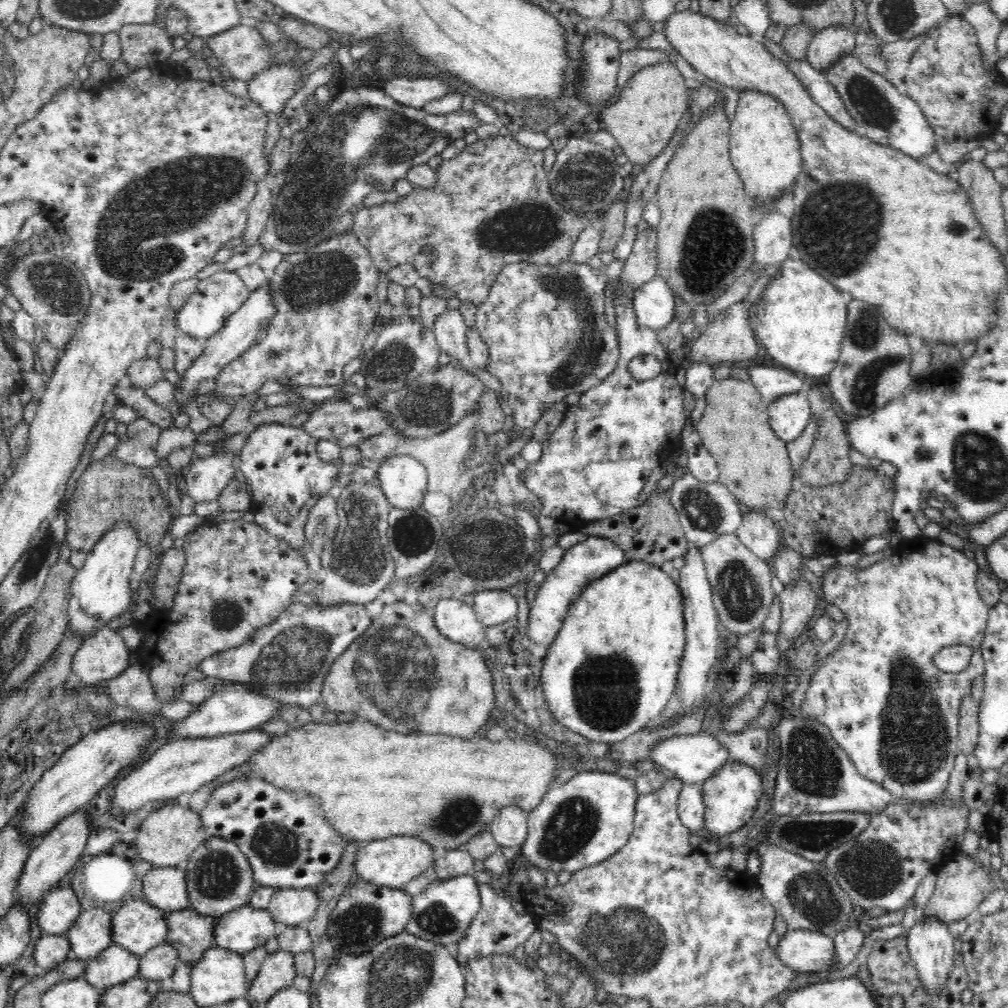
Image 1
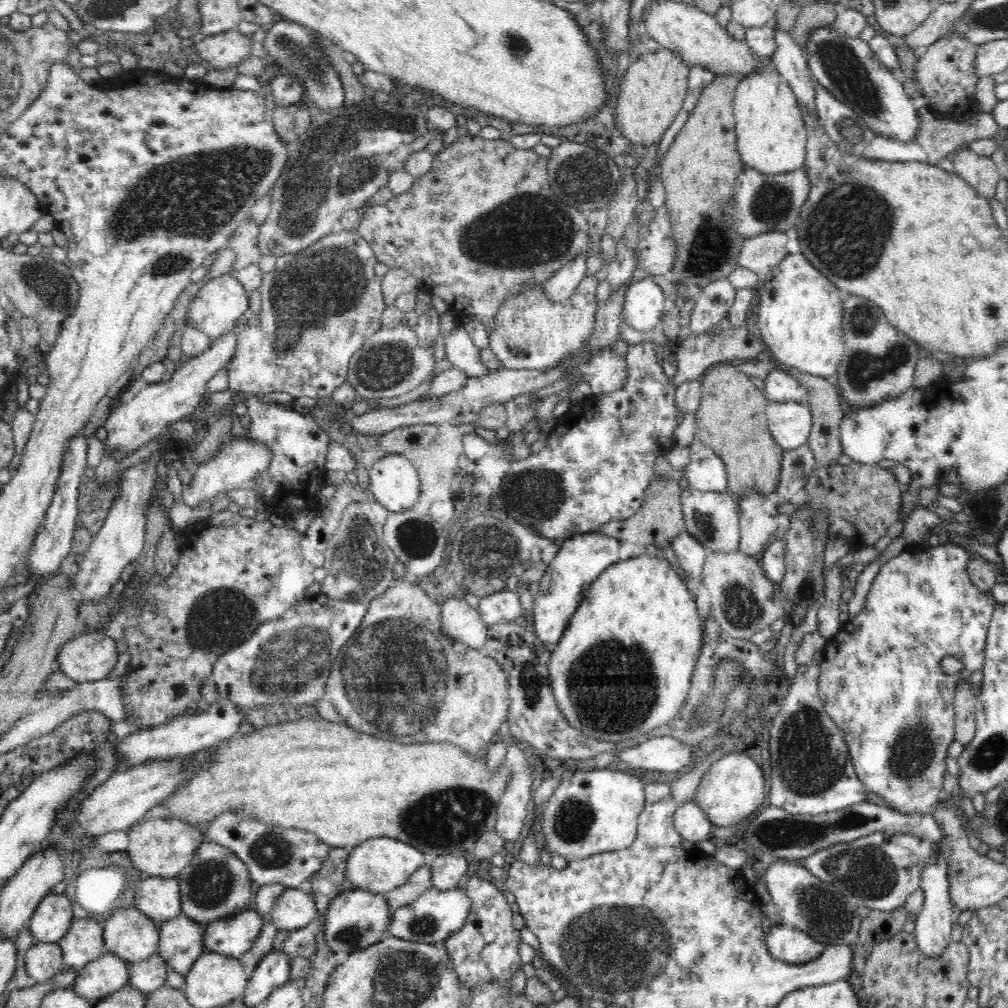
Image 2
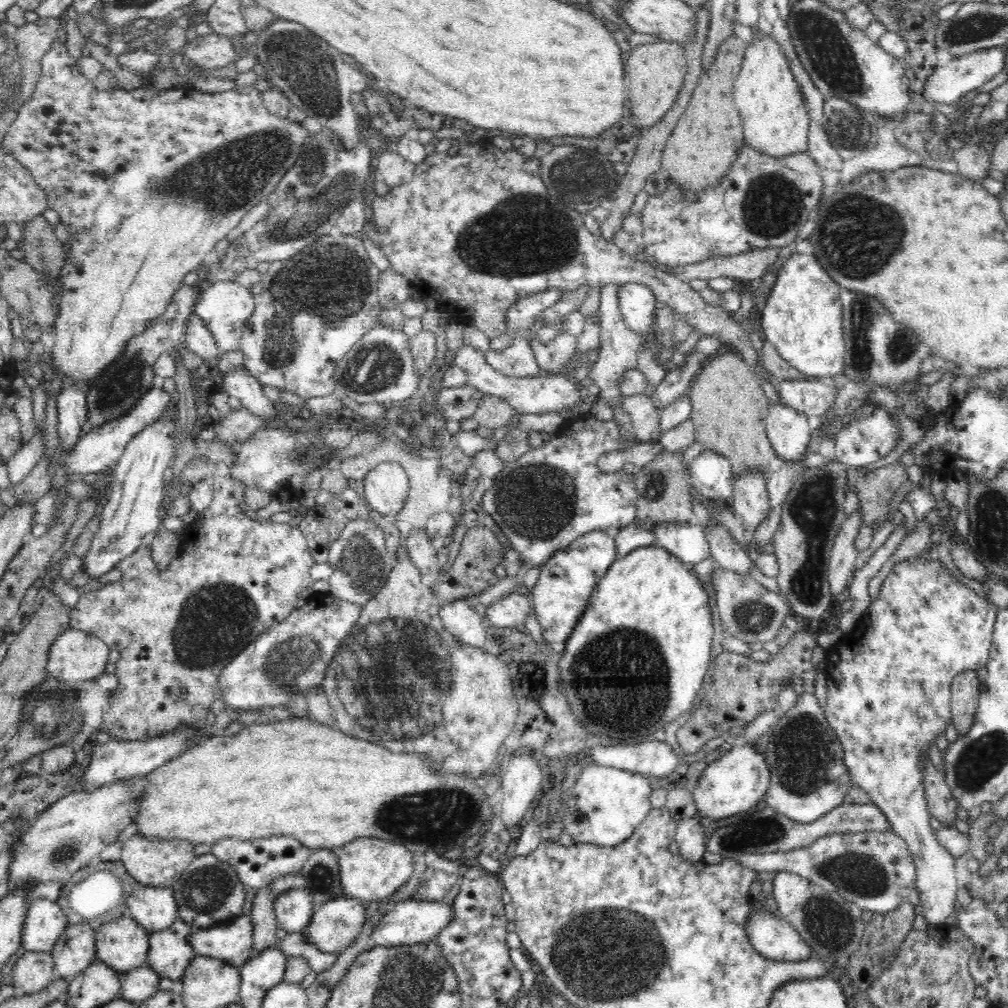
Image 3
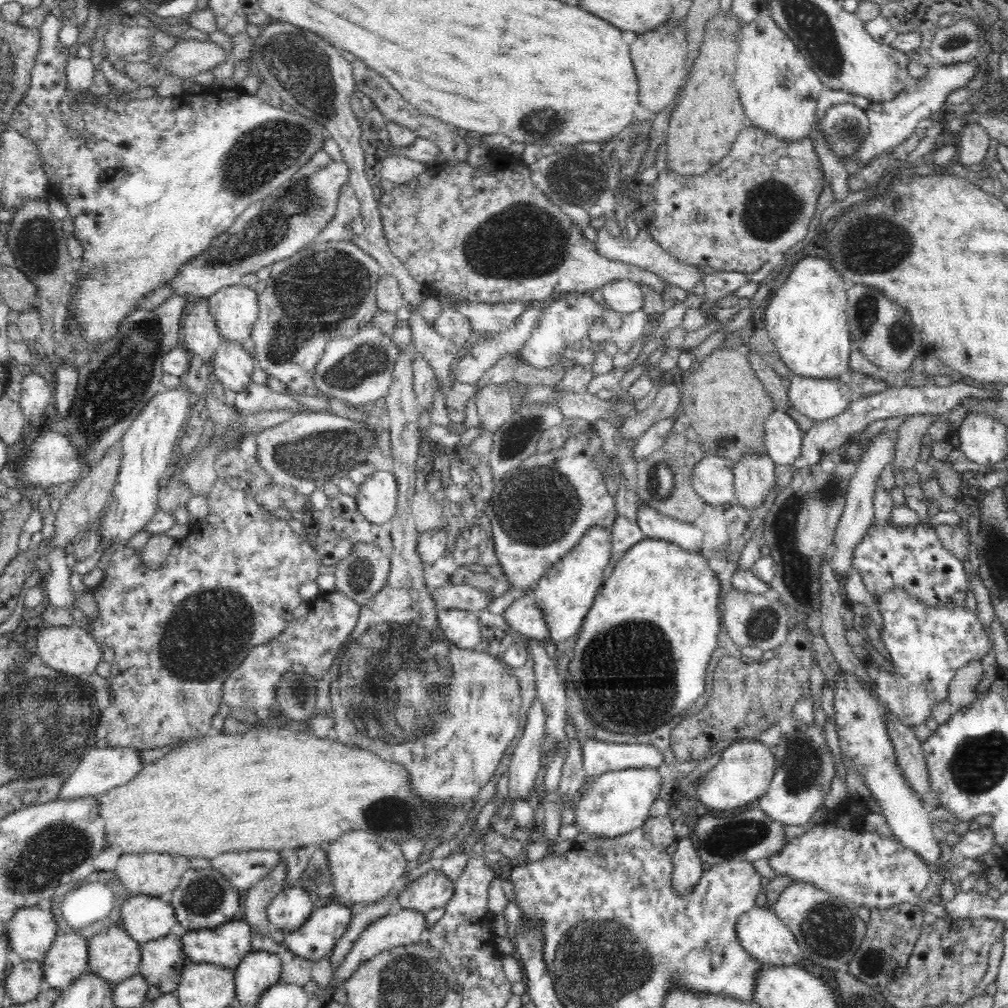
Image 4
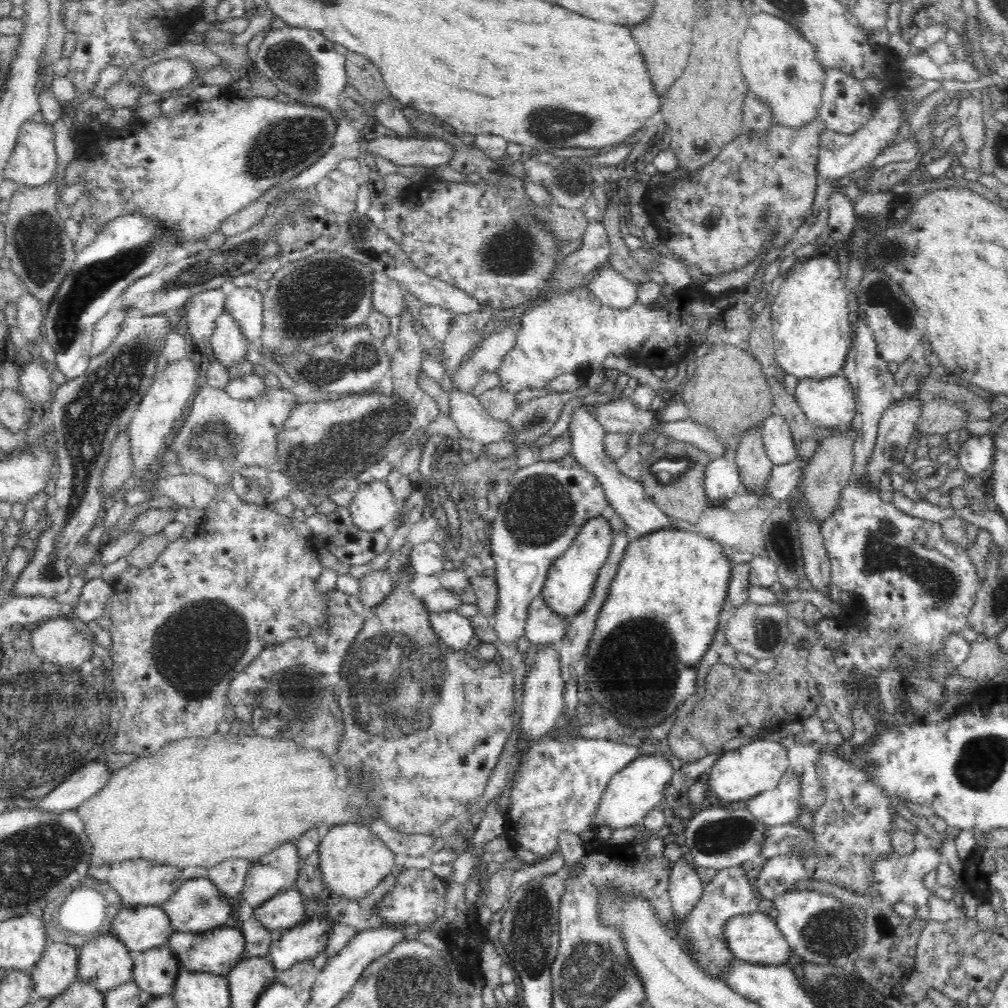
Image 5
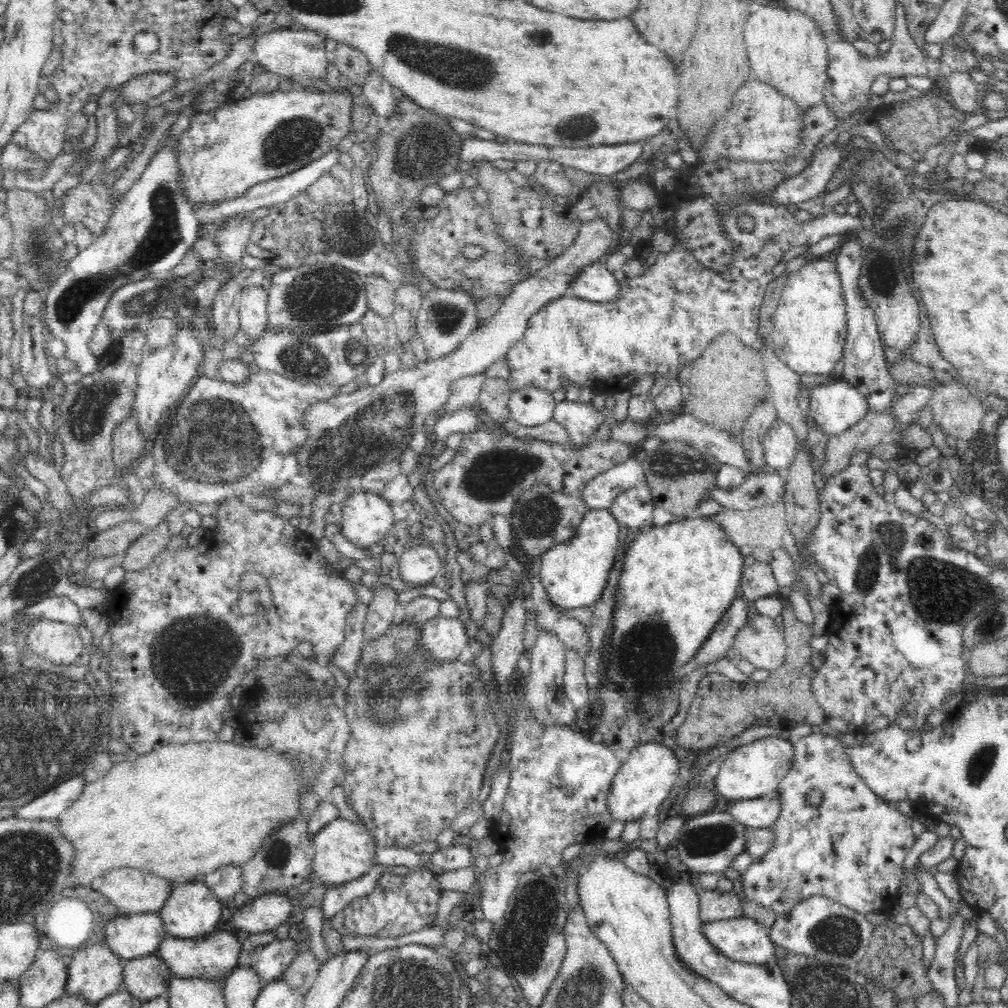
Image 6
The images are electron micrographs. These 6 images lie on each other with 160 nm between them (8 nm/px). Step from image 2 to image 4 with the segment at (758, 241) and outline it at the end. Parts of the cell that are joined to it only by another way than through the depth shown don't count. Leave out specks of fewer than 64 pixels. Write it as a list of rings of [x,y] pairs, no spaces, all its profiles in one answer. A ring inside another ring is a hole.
[[[605,228],[596,231],[596,251],[598,255],[608,259],[622,261],[626,264],[634,265],[650,271],[658,276],[661,276],[669,284],[678,285],[684,290],[692,289],[696,282],[700,282],[701,278],[707,274],[707,270],[704,270],[696,265],[690,265],[686,262],[677,260],[665,252],[650,235],[650,232],[644,228],[640,229],[639,234],[634,240],[626,241],[623,239],[616,239],[611,236]]]

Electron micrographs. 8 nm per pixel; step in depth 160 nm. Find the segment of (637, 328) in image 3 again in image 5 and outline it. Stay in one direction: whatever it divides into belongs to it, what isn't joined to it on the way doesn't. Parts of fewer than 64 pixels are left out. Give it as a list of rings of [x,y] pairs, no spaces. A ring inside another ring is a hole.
[[[608,265],[596,271],[587,289],[601,300],[602,304],[615,309],[627,309],[638,302],[636,285],[630,280]]]

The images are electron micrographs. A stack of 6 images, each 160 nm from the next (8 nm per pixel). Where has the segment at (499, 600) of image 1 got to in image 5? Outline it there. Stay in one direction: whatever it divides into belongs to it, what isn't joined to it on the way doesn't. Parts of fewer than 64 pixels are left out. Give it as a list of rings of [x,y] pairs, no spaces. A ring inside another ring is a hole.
[[[540,596],[528,606],[525,636],[538,646],[557,645],[566,636],[568,624],[568,618],[556,615]]]

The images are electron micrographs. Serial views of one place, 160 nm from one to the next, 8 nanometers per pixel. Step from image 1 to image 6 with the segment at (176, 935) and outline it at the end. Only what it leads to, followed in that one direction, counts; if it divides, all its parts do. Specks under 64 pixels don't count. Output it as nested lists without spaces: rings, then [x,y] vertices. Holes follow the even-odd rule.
[[[148,955],[129,960],[124,965],[123,986],[142,1003],[166,996],[171,974],[158,955]]]

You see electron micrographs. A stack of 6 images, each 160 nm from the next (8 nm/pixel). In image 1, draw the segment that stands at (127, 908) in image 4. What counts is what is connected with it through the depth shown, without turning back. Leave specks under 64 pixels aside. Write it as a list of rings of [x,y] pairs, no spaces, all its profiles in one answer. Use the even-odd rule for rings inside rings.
[[[187,861],[154,868],[142,879],[140,897],[168,914],[190,907],[185,881]]]

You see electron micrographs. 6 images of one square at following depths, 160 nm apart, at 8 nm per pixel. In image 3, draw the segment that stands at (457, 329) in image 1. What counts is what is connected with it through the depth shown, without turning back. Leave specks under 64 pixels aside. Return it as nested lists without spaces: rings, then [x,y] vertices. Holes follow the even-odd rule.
[[[461,344],[457,353],[454,354],[454,362],[460,368],[466,371],[467,382],[480,392],[488,395],[494,395],[506,399],[515,410],[526,414],[548,414],[548,412],[556,412],[562,408],[570,408],[570,406],[578,406],[580,404],[580,392],[575,385],[562,375],[544,375],[543,377],[511,377],[496,372],[488,361],[485,359],[485,352],[480,352],[472,346]]]

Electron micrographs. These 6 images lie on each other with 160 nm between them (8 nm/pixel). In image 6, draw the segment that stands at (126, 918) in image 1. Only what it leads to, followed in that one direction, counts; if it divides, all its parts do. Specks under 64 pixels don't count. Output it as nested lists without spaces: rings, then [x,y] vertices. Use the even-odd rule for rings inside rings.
[[[101,942],[88,946],[84,950],[78,950],[74,958],[70,958],[67,970],[65,992],[70,996],[81,996],[87,1002],[97,1004],[102,999],[114,994],[123,986],[123,972],[126,959],[120,958],[110,951]]]

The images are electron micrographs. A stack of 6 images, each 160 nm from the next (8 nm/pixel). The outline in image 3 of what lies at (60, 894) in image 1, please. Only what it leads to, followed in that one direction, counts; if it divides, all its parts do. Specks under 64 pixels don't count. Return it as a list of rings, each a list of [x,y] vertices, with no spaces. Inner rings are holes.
[[[42,897],[28,905],[22,927],[21,946],[26,952],[51,953],[67,927],[67,918],[57,901]]]

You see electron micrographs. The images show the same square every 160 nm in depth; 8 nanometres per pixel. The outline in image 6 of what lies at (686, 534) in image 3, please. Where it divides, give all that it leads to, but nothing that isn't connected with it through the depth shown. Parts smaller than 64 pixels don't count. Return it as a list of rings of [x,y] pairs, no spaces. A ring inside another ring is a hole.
[[[560,396],[553,412],[553,419],[563,426],[574,448],[590,444],[589,440],[606,417],[604,408],[596,411],[590,402],[569,401]],[[642,483],[620,492],[610,504],[610,513],[619,524],[625,524],[631,531],[646,530],[652,527],[652,511],[655,508],[648,485]]]

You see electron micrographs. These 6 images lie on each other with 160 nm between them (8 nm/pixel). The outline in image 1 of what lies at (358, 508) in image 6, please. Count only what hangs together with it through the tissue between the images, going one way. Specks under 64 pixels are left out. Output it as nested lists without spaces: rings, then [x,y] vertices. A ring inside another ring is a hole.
[[[393,454],[377,467],[376,483],[393,507],[413,509],[423,502],[428,472],[413,456]]]

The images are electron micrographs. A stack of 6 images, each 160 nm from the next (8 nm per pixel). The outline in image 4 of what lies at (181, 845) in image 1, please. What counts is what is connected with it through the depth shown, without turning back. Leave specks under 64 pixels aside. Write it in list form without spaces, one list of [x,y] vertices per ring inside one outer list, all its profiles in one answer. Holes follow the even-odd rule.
[[[132,852],[122,854],[115,868],[122,887],[128,890],[128,894],[145,894],[146,896],[167,897],[174,892],[184,873],[191,868],[198,868],[200,860],[190,860],[179,854],[166,854],[165,852]]]

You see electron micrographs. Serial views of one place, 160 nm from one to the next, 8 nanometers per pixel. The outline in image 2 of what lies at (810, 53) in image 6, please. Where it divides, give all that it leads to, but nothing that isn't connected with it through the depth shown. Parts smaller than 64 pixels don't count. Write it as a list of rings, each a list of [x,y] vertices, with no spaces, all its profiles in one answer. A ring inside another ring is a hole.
[[[763,57],[761,67],[740,79],[735,88],[733,115],[736,147],[743,166],[768,175],[804,166],[808,131],[798,104],[793,90],[776,69],[771,57]]]

